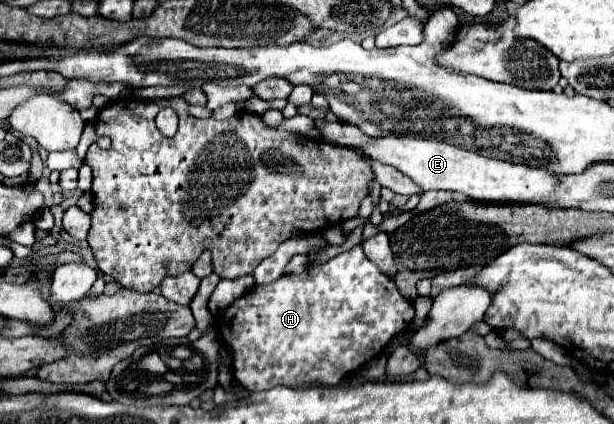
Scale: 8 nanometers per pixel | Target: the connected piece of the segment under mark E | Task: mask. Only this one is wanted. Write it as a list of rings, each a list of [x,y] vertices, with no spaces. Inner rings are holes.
[[[381,136],[373,138],[361,152],[377,162],[389,164],[415,180],[423,190],[451,190],[461,192],[477,202],[517,202],[531,204],[533,200],[547,198],[559,184],[559,176],[547,168],[529,168],[525,164],[509,164],[497,158],[487,158],[477,152],[455,148],[447,142],[419,140],[411,136]]]

